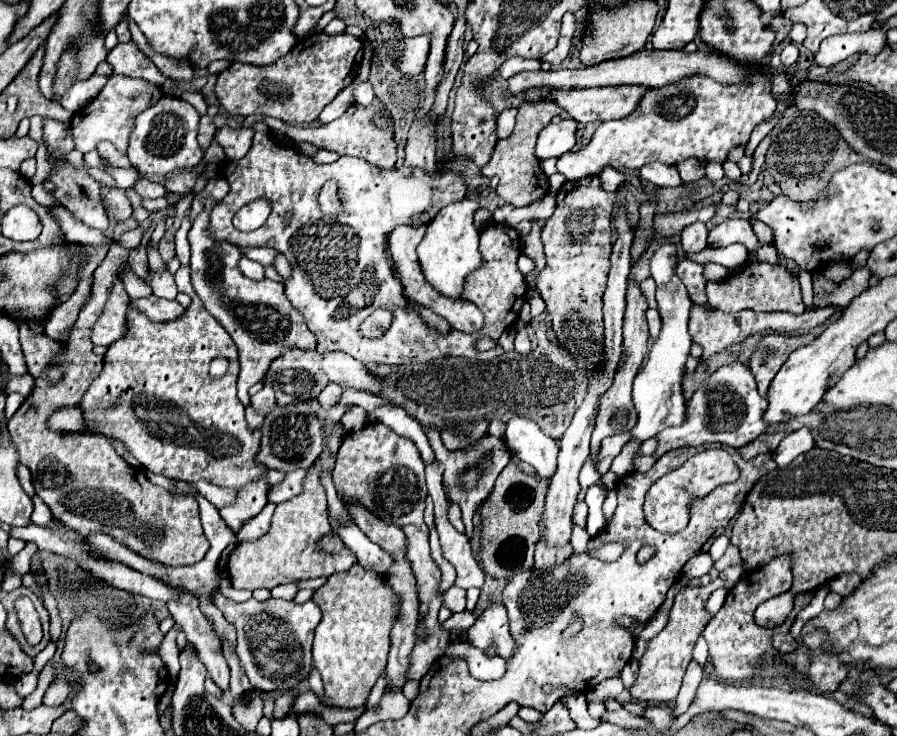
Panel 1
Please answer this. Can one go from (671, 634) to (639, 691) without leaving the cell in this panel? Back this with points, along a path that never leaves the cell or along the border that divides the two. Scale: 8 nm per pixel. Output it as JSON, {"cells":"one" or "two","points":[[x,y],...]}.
{"cells":"one","points":[[647,672],[647,682]]}

